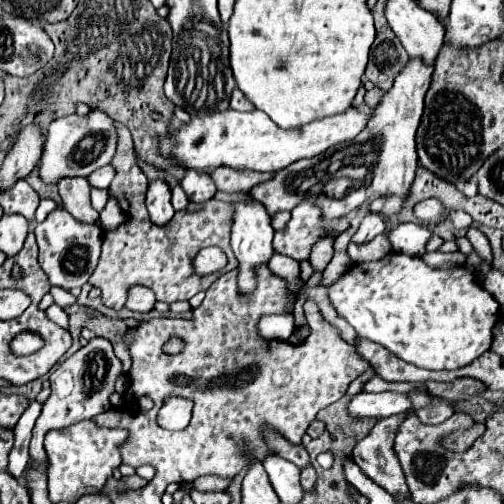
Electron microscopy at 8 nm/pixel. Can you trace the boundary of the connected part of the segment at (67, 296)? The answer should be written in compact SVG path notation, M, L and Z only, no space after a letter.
M51 287L51 295L53 295L55 303L57 303L57 305L61 305L61 307L77 303L77 299L75 299L75 297L73 297L69 291L65 291L65 289L59 289L59 287Z

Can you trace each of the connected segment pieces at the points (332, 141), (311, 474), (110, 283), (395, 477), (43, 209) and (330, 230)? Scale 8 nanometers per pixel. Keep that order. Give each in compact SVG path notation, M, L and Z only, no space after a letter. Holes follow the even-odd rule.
M351 107L345 113L313 121L309 125L303 125L301 129L281 129L257 109L251 113L227 109L211 115L191 117L189 123L181 125L177 131L169 131L159 139L157 153L165 159L175 159L175 163L183 169L193 169L199 173L213 173L219 165L231 169L275 173L299 159L315 157L337 143L351 141L359 131L363 131L367 119L369 115Z
M311 465L301 470L301 485L305 491L312 491L316 481L315 470Z
M117 125L117 151L113 155L111 167L115 169L115 179L109 185L109 195L119 201L119 207L127 215L127 221L111 233L103 235L103 251L95 273L89 283L101 289L101 301L109 309L123 309L127 303L127 291L133 285L149 287L157 301L173 303L173 301L189 301L199 291L207 291L209 285L219 279L225 271L235 269L235 255L229 247L229 229L233 223L233 205L211 199L203 205L189 203L187 209L177 211L173 219L165 227L157 227L151 223L145 205L145 193L148 179L139 169L137 155L133 149L131 133L125 125ZM207 245L217 245L225 251L229 263L211 275L199 277L193 275L193 257Z
M405 413L379 419L371 433L353 449L353 461L359 465L359 469L393 497L409 497L403 471L391 451L397 425L403 419Z
M43 199L43 201L39 203L39 207L37 207L35 221L37 221L37 223L45 221L45 219L47 219L47 215L49 215L53 209L57 209L57 203L55 203L55 201L51 201L51 199Z
M303 201L301 205L291 209L291 219L285 229L275 231L273 251L287 255L295 261L305 261L311 255L315 241L321 237L337 237L349 229L349 219L323 219L321 209L311 201Z

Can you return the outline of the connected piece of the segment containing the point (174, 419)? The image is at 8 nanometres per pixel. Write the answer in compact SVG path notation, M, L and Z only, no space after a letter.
M165 397L163 407L157 413L157 425L169 431L181 431L189 425L193 401L185 397Z

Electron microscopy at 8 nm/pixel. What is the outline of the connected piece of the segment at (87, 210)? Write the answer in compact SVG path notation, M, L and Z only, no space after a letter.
M71 177L59 183L59 197L63 209L69 211L81 223L97 223L99 213L89 201L89 183L85 177Z

